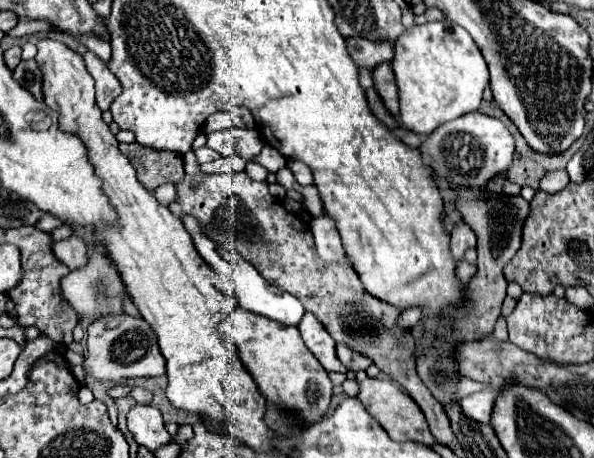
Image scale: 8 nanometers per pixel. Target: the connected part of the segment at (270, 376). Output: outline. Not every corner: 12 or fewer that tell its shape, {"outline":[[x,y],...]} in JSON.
{"outline":[[235,307],[219,323],[267,399],[309,427],[331,401],[297,327]]}

